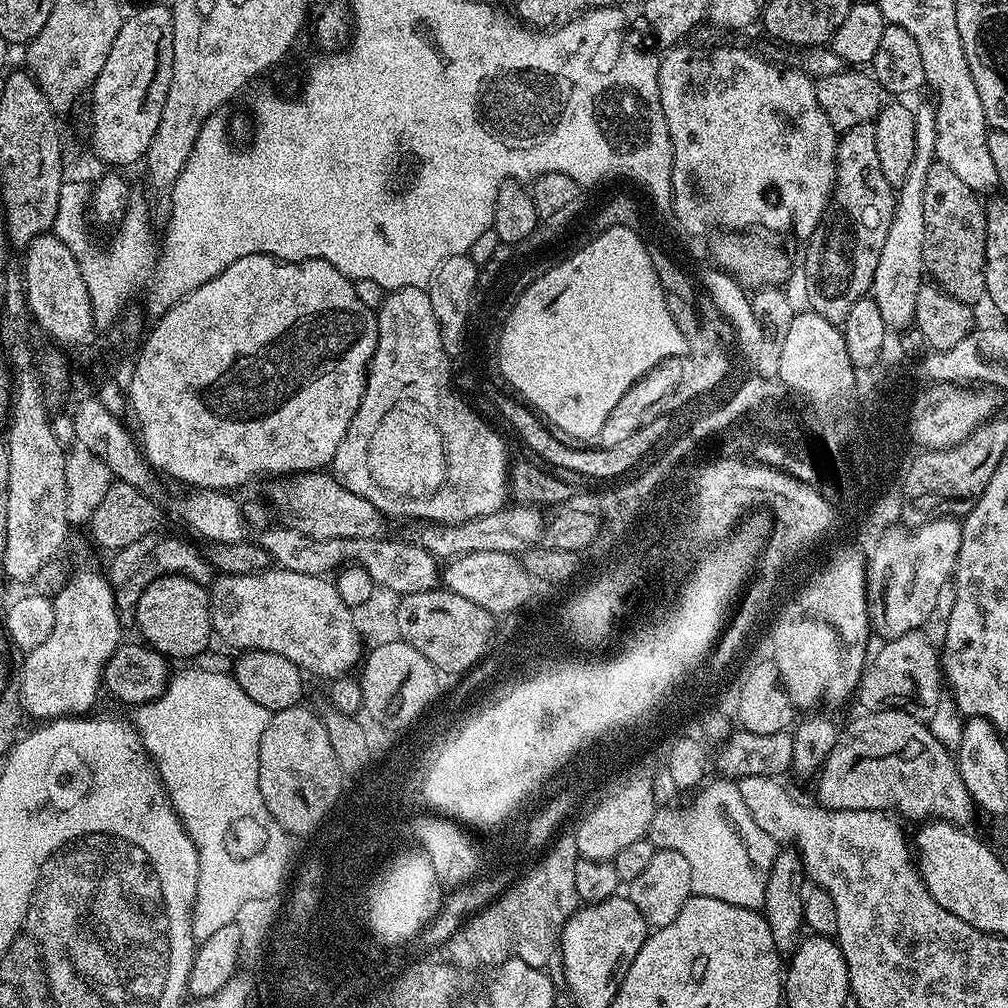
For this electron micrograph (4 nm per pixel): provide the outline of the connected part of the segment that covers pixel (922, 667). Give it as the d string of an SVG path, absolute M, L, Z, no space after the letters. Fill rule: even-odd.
M917 630L883 641L880 653L871 657L860 679L858 701L864 712L898 710L925 722L931 720L942 699L942 656L926 633Z

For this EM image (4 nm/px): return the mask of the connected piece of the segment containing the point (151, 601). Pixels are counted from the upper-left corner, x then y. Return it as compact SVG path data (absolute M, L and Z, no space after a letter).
M164 576L156 578L146 587L139 589L136 600L136 628L141 632L143 643L155 652L161 652L167 656L169 661L188 660L184 662L195 661L196 656L209 651L213 643L214 633L212 630L212 615L208 610L210 603L210 592L203 584L192 581L184 576Z

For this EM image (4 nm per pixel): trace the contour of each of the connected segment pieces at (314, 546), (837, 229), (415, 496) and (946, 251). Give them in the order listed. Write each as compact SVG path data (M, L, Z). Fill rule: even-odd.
M274 526L261 529L256 543L269 553L281 568L311 576L326 576L345 564L358 564L369 574L379 589L396 592L395 595L422 593L437 587L440 582L440 564L435 556L415 542L388 540L386 536L368 538L314 539L302 535L296 528Z
M875 123L843 129L836 146L836 187L834 189L834 208L830 219L807 241L808 253L804 256L804 272L808 275L808 300L811 311L833 322L842 322L850 314L850 306L872 291L874 270L889 233L890 220L894 215L897 193L892 184L886 182L882 162L878 162L876 149Z
M397 288L385 295L382 306L376 312L378 342L372 355L372 361L368 363L368 380L364 384L364 397L346 430L346 438L342 438L342 442L334 454L330 468L346 490L358 494L358 498L366 498L366 502L370 502L370 506L374 506L380 511L381 517L393 516L396 520L420 520L419 522L429 524L457 524L486 514L489 510L505 507L510 496L508 491L509 468L502 468L502 450L506 446L498 446L498 442L494 442L496 446L492 450L484 450L482 440L478 440L478 442L472 440L474 434L470 434L470 430L482 428L482 421L485 417L477 409L464 408L464 402L456 400L452 392L449 392L444 353L441 352L436 324L432 321L428 301L427 294L422 288Z
M934 163L926 177L924 266L935 283L964 304L975 305L986 296L987 221L986 204L978 193L970 190L950 166Z

